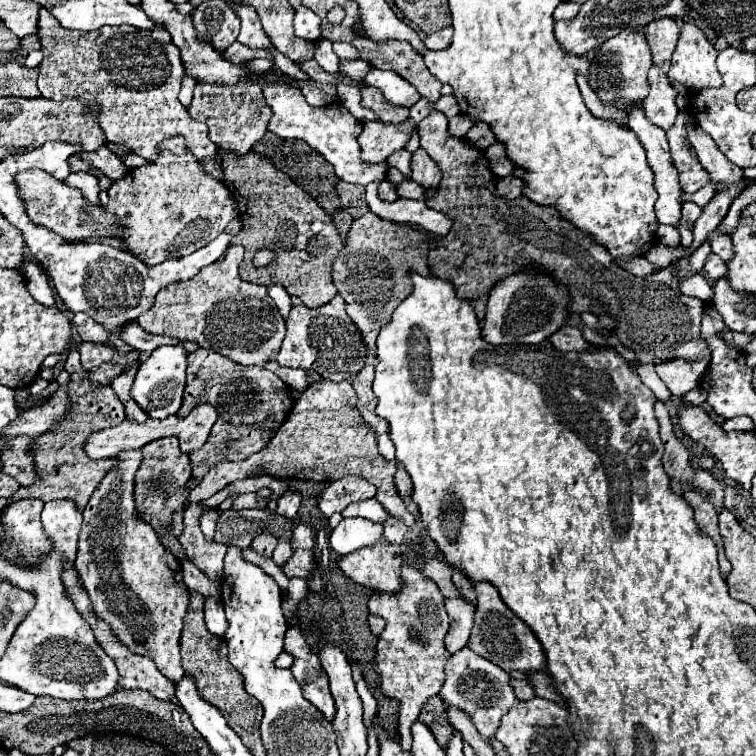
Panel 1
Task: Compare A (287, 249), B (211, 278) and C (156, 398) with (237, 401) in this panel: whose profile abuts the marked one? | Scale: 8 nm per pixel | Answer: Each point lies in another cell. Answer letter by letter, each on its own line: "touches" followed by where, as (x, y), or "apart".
A: apart
B: touches (249, 365)
C: touches (185, 384)

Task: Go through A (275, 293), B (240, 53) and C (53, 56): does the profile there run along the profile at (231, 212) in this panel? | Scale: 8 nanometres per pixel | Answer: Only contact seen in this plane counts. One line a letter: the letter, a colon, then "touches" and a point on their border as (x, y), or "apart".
A: apart
B: apart
C: touches (184, 144)

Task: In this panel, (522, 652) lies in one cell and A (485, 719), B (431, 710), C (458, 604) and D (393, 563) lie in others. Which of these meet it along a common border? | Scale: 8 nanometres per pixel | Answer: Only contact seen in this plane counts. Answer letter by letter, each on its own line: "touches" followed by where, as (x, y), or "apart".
A: touches (487, 659)
B: apart
C: touches (472, 624)
D: apart

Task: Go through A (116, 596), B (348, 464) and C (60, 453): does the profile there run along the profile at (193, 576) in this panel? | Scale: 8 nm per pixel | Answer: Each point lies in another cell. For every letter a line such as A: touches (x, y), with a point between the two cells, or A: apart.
A: touches (182, 577)
B: apart
C: apart

